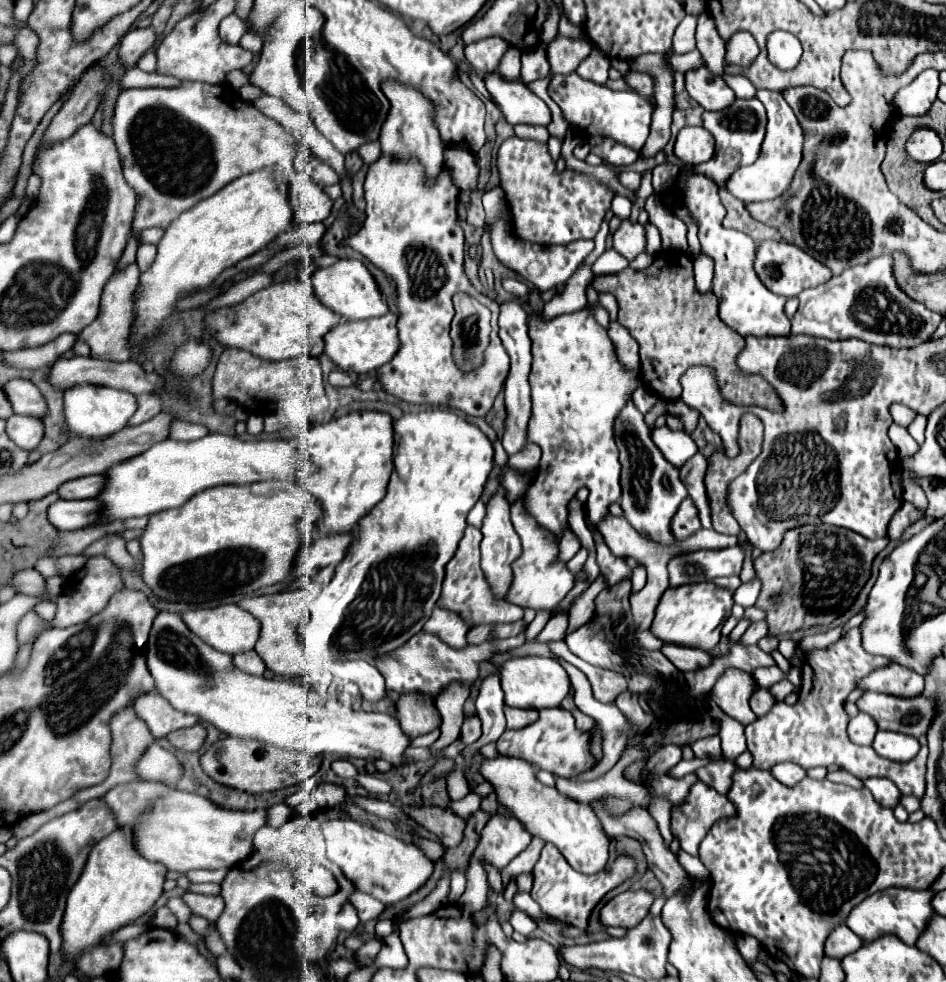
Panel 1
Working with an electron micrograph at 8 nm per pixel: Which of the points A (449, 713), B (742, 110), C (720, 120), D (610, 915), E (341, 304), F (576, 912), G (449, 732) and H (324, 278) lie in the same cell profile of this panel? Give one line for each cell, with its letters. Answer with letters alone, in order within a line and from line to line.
A G
B C
D
E H
F

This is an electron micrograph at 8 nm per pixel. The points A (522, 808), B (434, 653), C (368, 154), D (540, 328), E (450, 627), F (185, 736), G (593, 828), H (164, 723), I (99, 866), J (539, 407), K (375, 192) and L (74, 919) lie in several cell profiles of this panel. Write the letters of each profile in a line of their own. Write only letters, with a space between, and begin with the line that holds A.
A G
B
C
D J
E
F
H
I L
K

